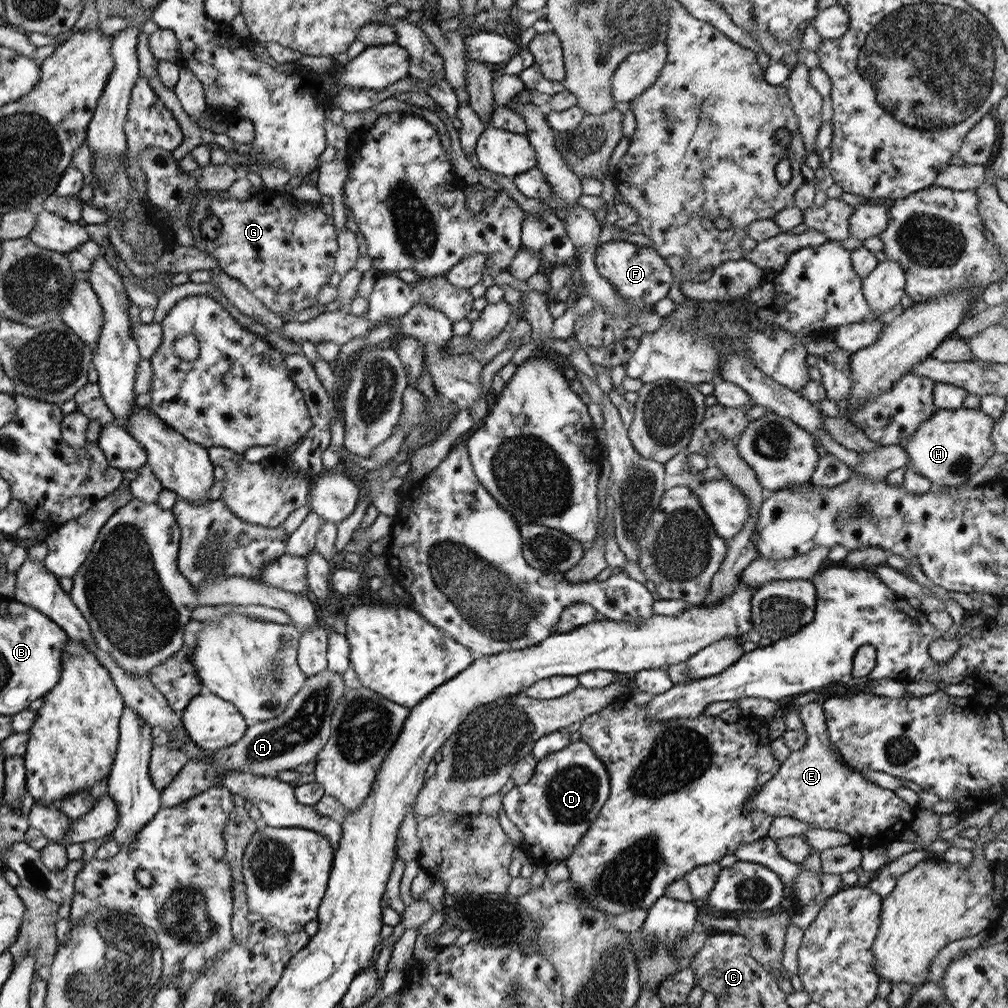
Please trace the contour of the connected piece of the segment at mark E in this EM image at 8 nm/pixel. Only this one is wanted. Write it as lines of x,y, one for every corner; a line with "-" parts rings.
809,702
796,708
807,736
805,747
791,752
783,760
777,773
743,804
743,811
759,809
769,817
791,817
814,829
847,833
860,848
888,846
905,830
911,829
917,808
898,798
892,790
879,787
835,760
826,734
822,707

